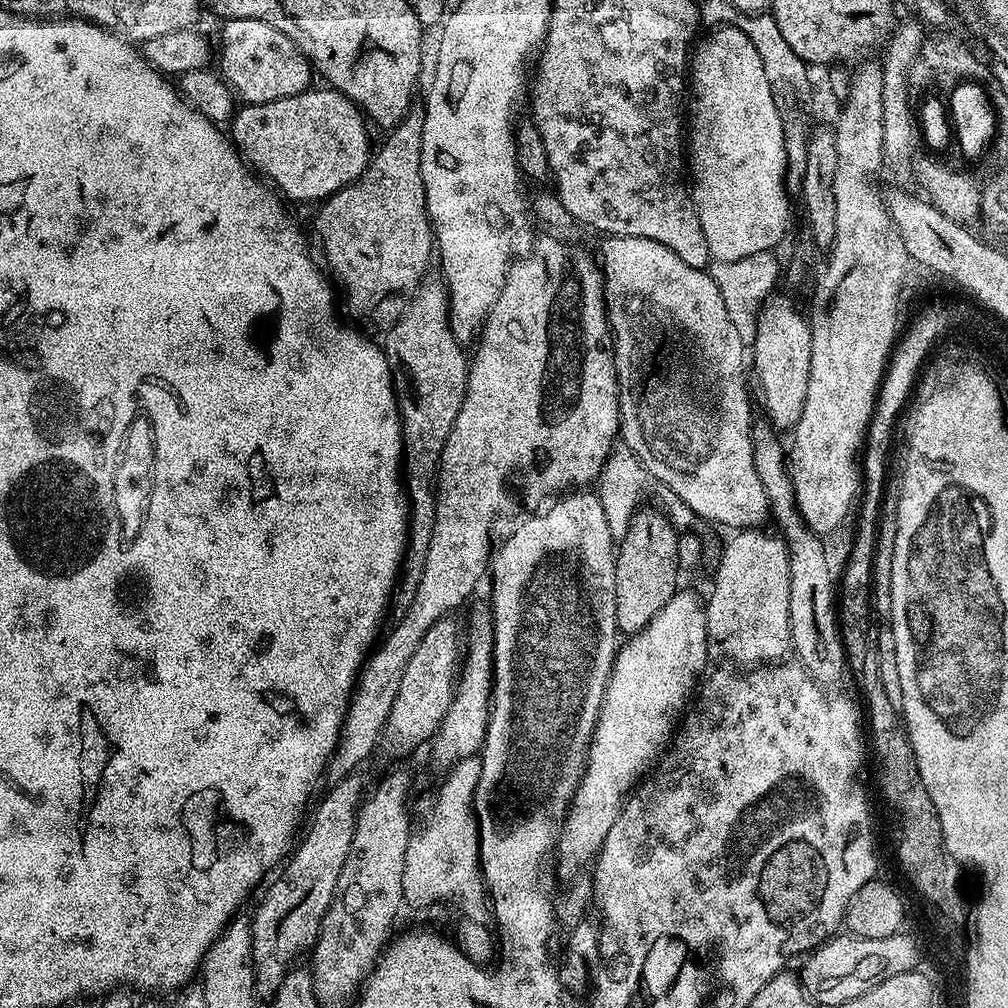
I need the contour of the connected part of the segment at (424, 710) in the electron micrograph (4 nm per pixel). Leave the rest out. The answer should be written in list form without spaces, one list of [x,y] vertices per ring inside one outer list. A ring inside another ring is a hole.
[[[445,618],[434,622],[424,632],[418,650],[402,674],[402,686],[398,686],[398,698],[390,706],[388,720],[382,731],[382,750],[388,756],[404,756],[415,750],[419,744],[427,745],[440,728],[440,722],[456,693],[458,665],[462,660],[462,628]]]

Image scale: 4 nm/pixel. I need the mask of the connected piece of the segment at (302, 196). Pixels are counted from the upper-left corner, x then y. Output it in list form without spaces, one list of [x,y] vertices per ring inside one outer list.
[[[313,86],[307,92],[299,92],[293,96],[278,98],[274,102],[266,102],[265,104],[244,104],[230,121],[230,129],[232,128],[232,132],[230,131],[230,140],[231,143],[235,144],[236,151],[243,155],[253,172],[263,177],[288,202],[291,202],[291,200],[316,200],[315,202],[323,202],[329,196],[333,196],[338,189],[344,188],[347,184],[352,183],[353,180],[358,179],[364,173],[365,168],[368,167],[370,159],[370,151],[368,152],[369,121],[366,119],[364,113],[361,112],[360,107],[349,96],[343,96],[342,93],[336,91],[331,86],[323,87]]]

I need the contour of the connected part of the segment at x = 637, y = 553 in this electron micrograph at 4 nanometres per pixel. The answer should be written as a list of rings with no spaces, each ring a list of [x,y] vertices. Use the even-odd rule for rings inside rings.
[[[643,508],[633,515],[624,539],[619,541],[616,548],[616,627],[624,634],[641,632],[650,618],[654,618],[654,614],[658,614],[658,610],[662,610],[662,606],[670,602],[672,595],[678,591],[676,579],[681,579],[682,576],[678,564],[680,536],[677,529],[663,511],[655,512],[652,508]]]

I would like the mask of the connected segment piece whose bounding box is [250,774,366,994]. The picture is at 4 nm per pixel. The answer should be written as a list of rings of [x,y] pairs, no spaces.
[[[353,774],[327,789],[324,801],[316,808],[312,829],[304,842],[295,849],[288,866],[268,888],[264,901],[256,908],[252,925],[252,975],[256,979],[257,993],[274,994],[286,974],[297,963],[299,952],[307,953],[316,944],[326,910],[336,893],[338,874],[342,874],[342,862],[350,854],[350,842],[354,842],[356,813],[362,805],[366,787]]]

